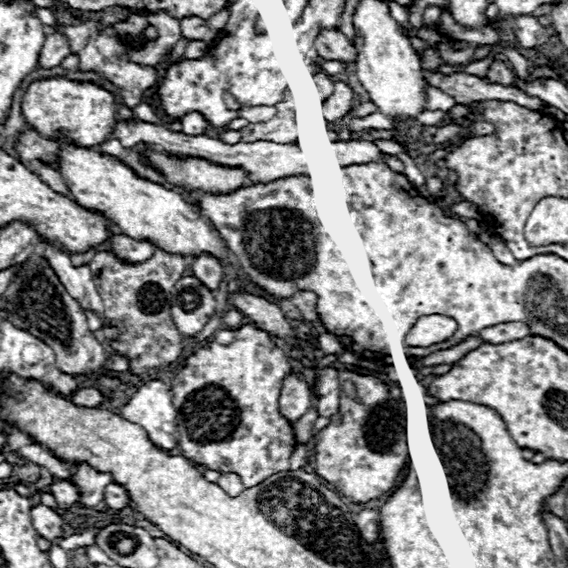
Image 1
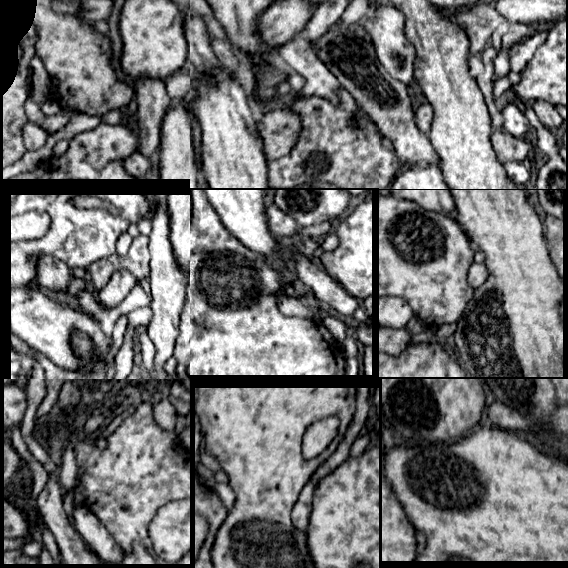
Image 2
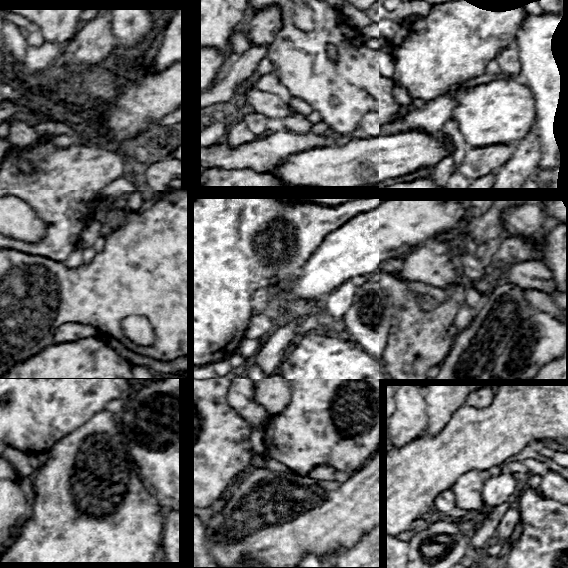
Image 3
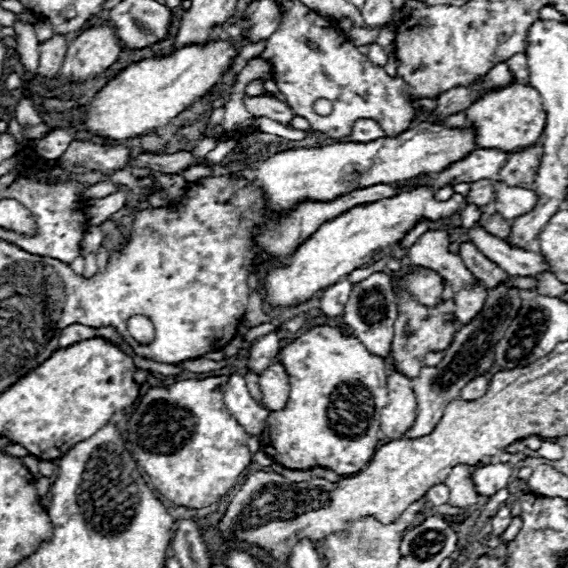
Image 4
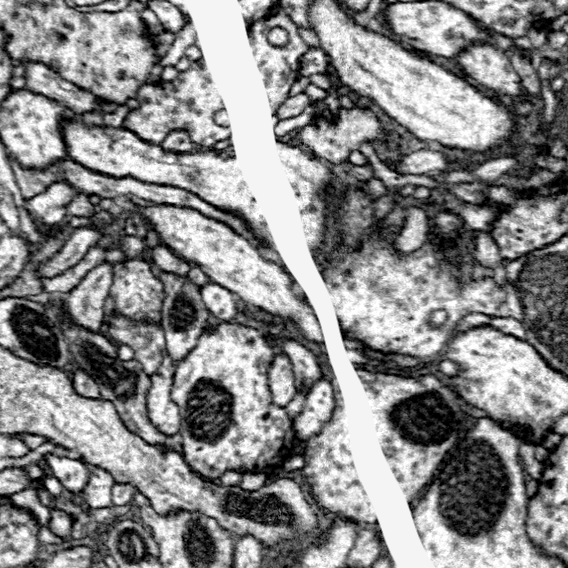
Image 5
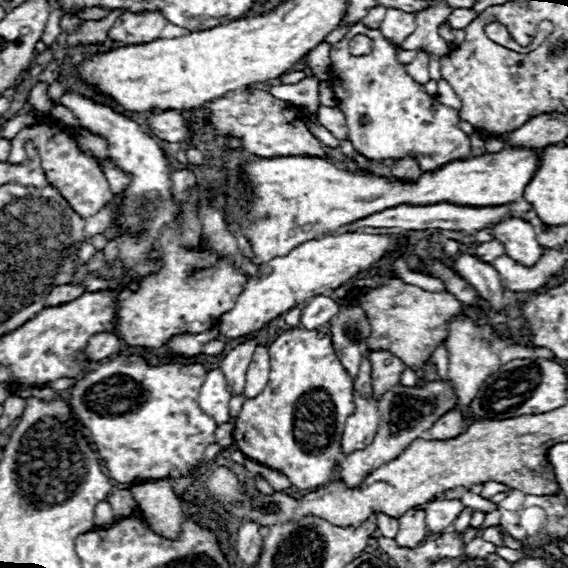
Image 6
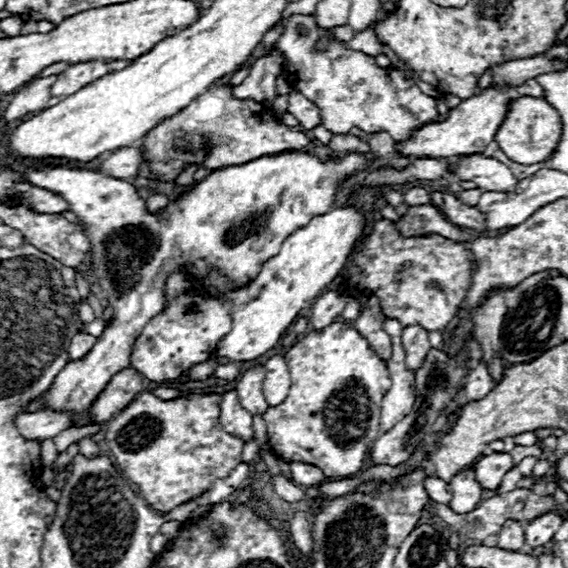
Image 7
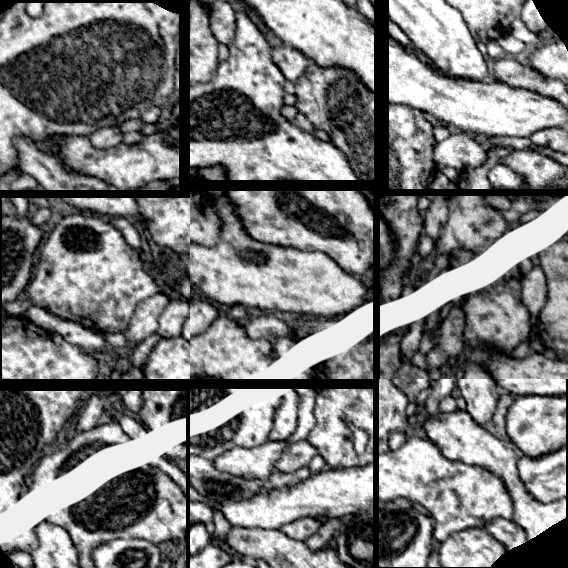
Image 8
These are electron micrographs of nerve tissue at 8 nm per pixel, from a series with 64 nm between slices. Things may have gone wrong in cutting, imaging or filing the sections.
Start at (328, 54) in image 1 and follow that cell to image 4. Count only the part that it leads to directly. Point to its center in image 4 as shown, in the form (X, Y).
(268, 16)

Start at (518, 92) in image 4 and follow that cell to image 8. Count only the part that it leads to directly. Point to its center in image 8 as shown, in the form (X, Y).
(538, 426)

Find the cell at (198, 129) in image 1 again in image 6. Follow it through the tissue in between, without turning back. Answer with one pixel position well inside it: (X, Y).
(407, 169)

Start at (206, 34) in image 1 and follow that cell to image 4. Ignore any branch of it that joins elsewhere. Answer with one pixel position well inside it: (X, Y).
(378, 9)

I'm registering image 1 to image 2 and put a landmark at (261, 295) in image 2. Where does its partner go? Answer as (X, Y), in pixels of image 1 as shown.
(293, 272)

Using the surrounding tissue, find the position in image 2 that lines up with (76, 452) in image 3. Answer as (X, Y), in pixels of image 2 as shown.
(425, 502)

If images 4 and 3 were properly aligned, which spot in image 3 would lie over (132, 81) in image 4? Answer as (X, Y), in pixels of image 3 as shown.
(123, 90)

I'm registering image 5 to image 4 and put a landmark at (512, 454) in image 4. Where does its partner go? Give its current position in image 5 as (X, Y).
(50, 452)

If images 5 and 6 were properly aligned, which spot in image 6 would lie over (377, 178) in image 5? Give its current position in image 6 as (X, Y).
(221, 155)

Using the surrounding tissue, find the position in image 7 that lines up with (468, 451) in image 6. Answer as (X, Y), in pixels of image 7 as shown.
(505, 401)

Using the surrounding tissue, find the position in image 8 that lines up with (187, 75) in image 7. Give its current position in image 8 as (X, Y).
(413, 89)

